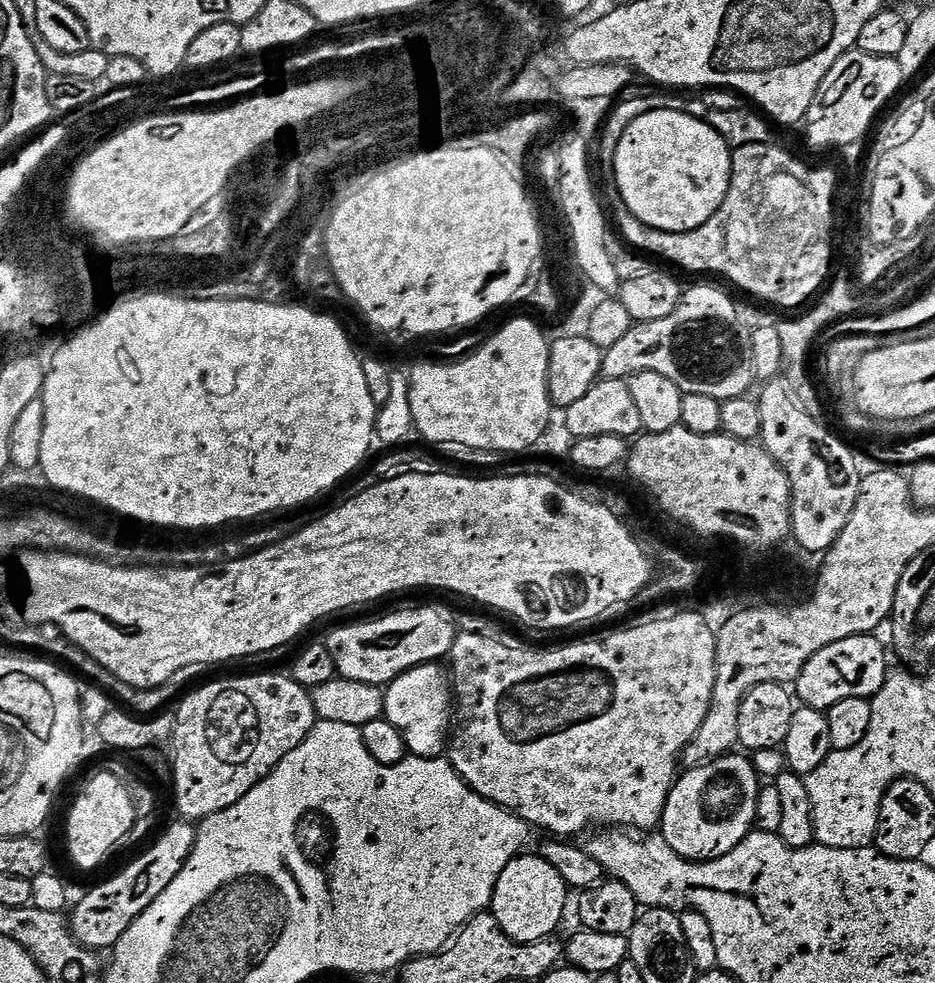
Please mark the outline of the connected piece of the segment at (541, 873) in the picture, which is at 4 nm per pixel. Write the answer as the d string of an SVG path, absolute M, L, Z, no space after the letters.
M521 854L514 857L506 866L506 870L502 870L492 895L490 909L492 915L498 918L502 930L506 930L508 937L517 940L519 944L536 944L539 940L549 939L555 933L552 931L564 920L564 911L568 908L568 895L570 895L569 886L562 878L562 874L558 874L558 870L550 866L550 862L546 862L539 854L528 855Z

